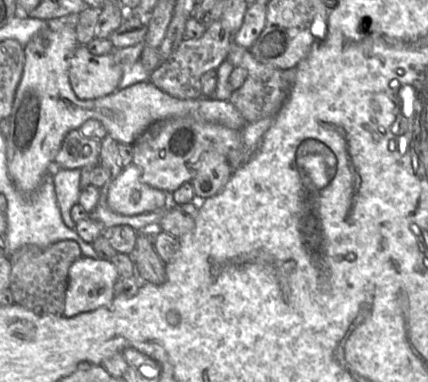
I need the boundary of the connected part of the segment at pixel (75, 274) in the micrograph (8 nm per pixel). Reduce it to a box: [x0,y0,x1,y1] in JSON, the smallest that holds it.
[63,256,120,317]

